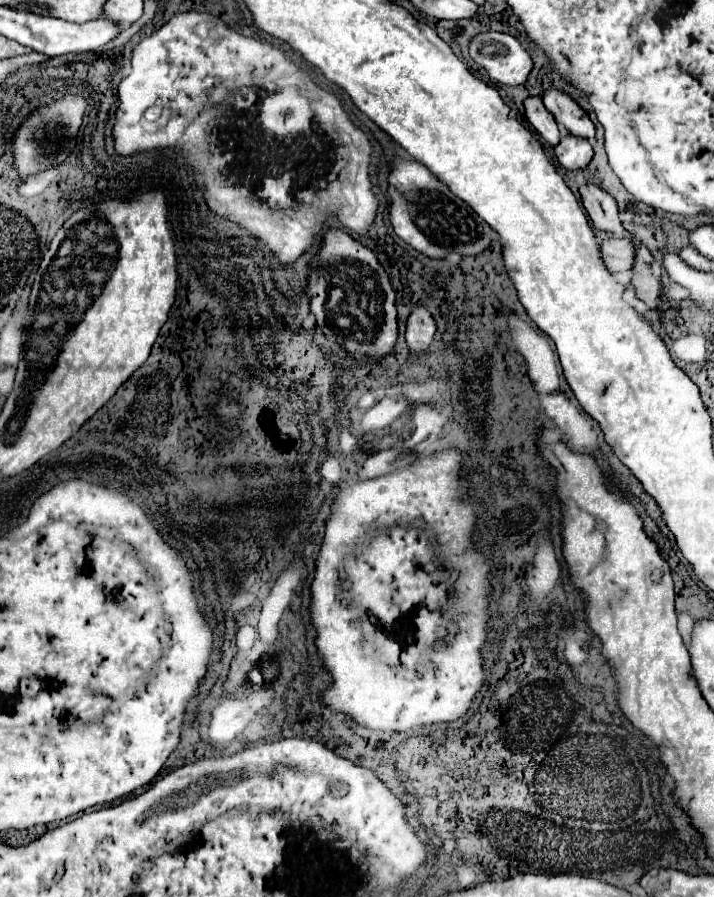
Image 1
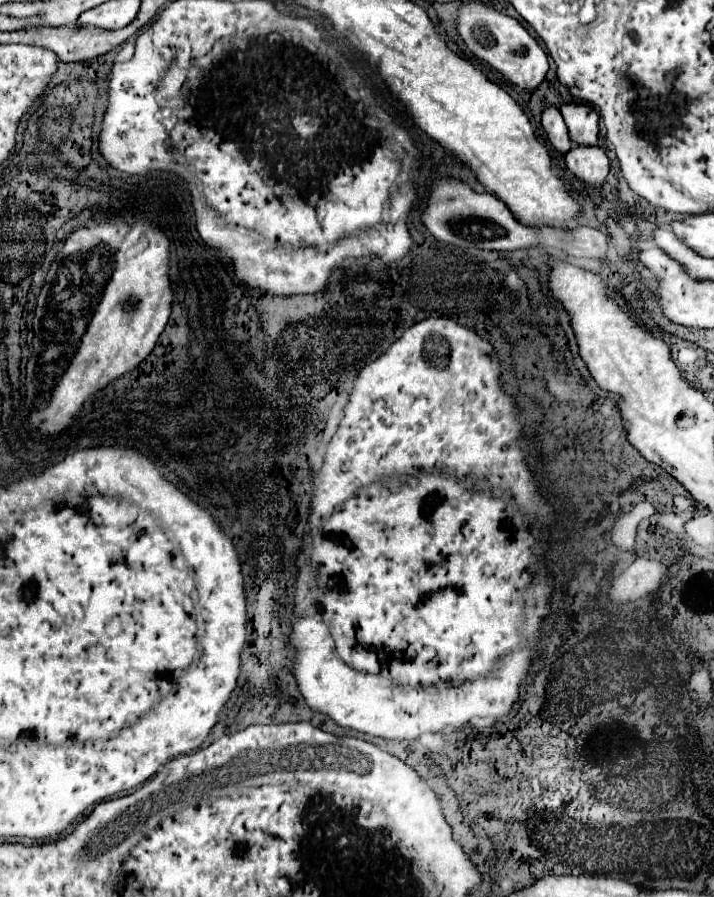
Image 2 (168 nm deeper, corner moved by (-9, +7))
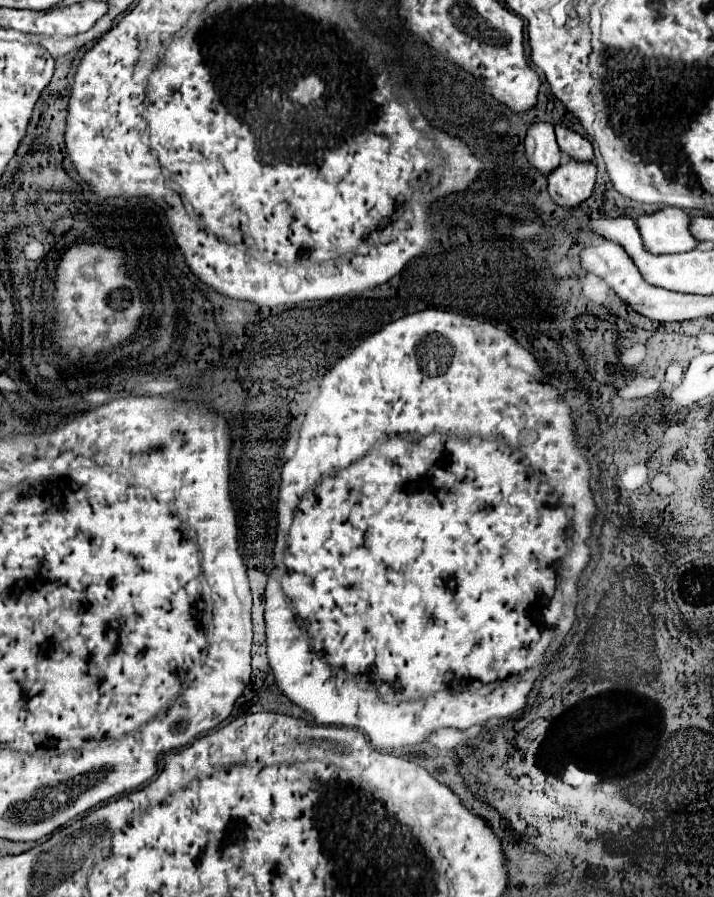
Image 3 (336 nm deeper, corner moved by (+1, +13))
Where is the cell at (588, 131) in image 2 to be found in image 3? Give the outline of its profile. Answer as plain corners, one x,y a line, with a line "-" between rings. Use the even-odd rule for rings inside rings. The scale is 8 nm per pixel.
561,125
555,127
555,135
557,135
559,149
567,157
571,157
575,161
583,161
583,163
593,161
593,147
585,137
581,137
575,131
571,131
567,127
561,127

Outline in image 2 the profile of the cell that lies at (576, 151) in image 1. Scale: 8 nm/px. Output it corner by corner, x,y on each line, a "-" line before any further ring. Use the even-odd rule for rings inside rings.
575,145
565,155
567,169
589,185
599,185
609,173
609,159
601,147

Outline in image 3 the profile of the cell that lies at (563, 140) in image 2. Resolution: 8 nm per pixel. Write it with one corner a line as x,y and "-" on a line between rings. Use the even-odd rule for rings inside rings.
535,123
529,127
525,137
525,157
541,175
549,175
561,165
561,151
559,145
555,145
553,125

